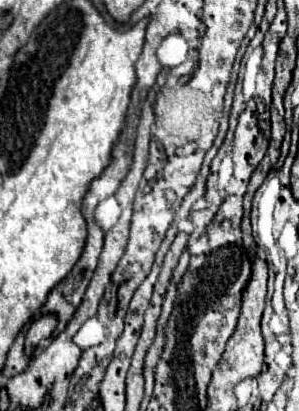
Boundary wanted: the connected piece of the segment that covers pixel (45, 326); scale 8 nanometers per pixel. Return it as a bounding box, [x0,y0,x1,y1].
[25,314,57,356]

